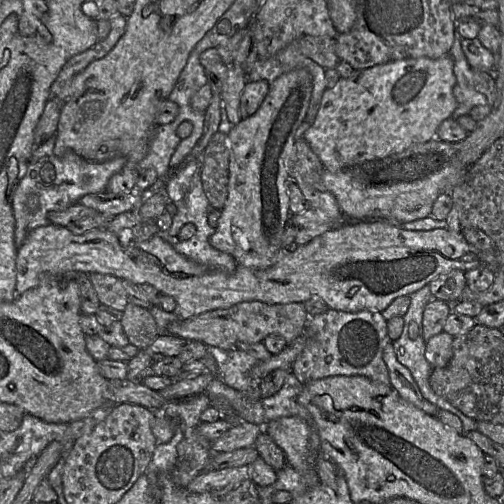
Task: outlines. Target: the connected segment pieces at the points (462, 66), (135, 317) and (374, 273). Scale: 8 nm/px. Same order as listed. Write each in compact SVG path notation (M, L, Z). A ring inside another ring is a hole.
M455 29L454 41L449 55L454 62L454 74L456 84L453 95L457 101L457 107L451 119L456 120L460 116L468 115L472 108L487 105L485 95L473 88L473 69L470 67L461 48L461 39Z
M128 303L121 319L131 345L146 349L159 336L159 329L149 309Z
M363 220L363 221L348 221L347 223L335 227L319 236L316 236L311 241L304 245L298 246L295 251L291 253L281 253L278 260L268 268L254 269L238 265L236 270L232 273L220 272L217 270L208 269L203 265L200 265L187 257L179 254L172 244L164 240L161 236L155 235L150 240L131 244L129 246L123 246L116 234L108 231L106 228L97 228L89 231L85 234L76 235L73 234L68 228L61 227L53 224L38 227L32 230L25 238L23 244L17 249L16 256L16 295L21 295L27 290L36 287L43 277L47 275L54 276L67 276L71 274L104 274L111 275L120 280L129 280L136 285L150 284L157 288L163 295L172 297L177 302L176 314L180 319L190 319L198 316L202 313L228 308L241 302L260 301L267 304L287 304L287 303L304 303L312 298L322 299L330 309L335 309L344 312L358 312L364 309L371 311L382 312L388 307L388 305L397 297L410 296L425 285L428 285L434 278L440 274L452 271L454 269L467 271L480 266L485 266L482 262L479 251L469 244L465 236L461 232L450 231L449 229L433 229L427 231L410 231L400 227L396 227L385 220Z

